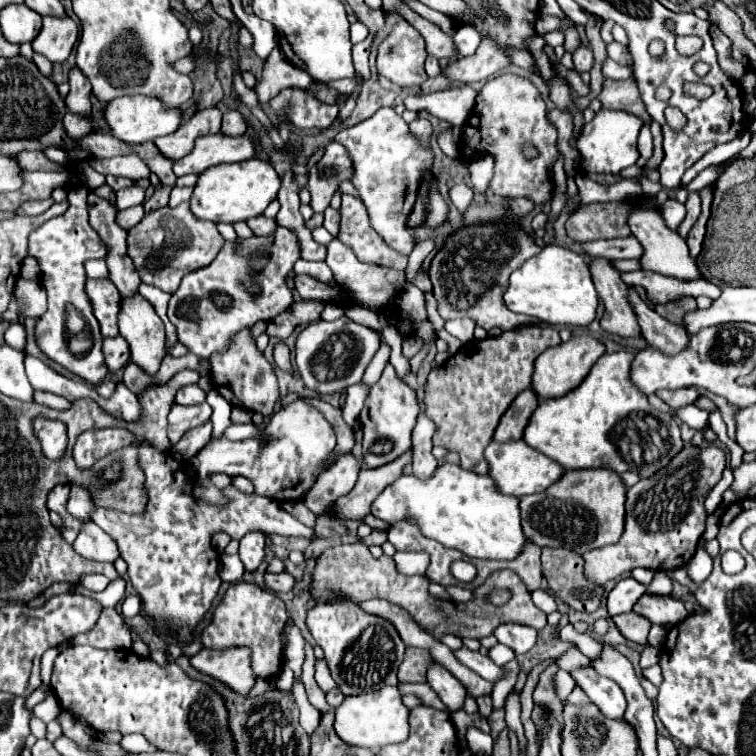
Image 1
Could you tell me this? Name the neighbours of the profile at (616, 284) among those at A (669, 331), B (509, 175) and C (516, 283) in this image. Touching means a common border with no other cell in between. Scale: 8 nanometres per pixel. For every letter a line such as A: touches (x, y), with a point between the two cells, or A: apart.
A: touches (633, 311)
B: apart
C: touches (592, 280)

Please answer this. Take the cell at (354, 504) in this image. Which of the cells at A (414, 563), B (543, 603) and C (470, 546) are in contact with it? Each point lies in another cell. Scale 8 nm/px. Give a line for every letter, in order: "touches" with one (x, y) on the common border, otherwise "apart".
A: apart
B: apart
C: touches (382, 491)

